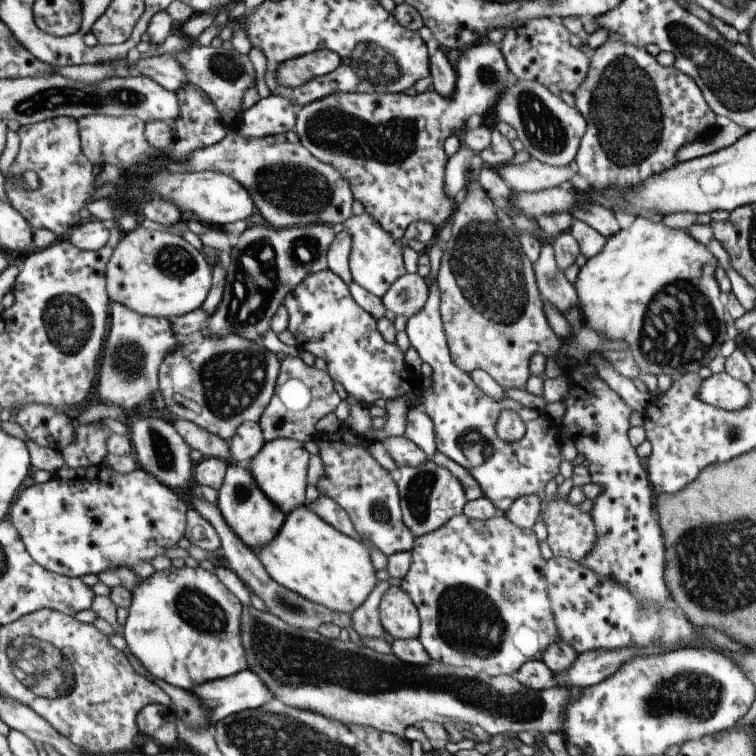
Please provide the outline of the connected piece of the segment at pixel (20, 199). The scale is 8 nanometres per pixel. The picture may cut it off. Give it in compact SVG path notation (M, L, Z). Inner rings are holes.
M54 117L29 125L20 125L19 152L5 178L5 195L10 204L32 226L32 229L52 230L59 239L65 238L70 230L82 222L80 210L84 208L96 192L92 165L81 149L78 122L72 117ZM34 170L40 185L36 190L26 186L22 174Z

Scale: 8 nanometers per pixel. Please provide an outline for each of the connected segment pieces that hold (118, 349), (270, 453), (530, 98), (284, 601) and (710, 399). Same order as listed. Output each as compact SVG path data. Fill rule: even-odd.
M112 304L110 330L97 379L97 390L102 404L113 403L128 414L136 415L139 407L154 398L159 388L159 368L166 355L179 345L168 318L142 316L122 304Z
M277 438L266 441L260 452L246 464L252 478L256 480L258 488L262 490L262 494L266 494L266 498L270 498L270 502L274 502L287 515L292 510L296 510L298 506L304 506L307 502L305 494L306 486L308 486L306 474L310 456L308 450L304 448L303 442Z
M519 79L514 86L508 86L502 92L493 113L498 121L510 124L516 130L518 139L532 159L556 167L574 163L586 132L586 119L578 109L568 106L562 97L552 94L542 84Z
M196 495L193 500L190 500L189 503L192 507L192 511L195 513L200 513L210 524L216 529L218 536L221 540L221 549L223 552L223 563L233 570L240 580L244 582L250 592L253 592L262 599L266 604L266 607L269 609L269 613L280 618L286 624L294 626L294 628L303 628L304 630L315 630L317 631L322 624L337 624L340 628L352 627L352 615L351 614L339 614L339 612L330 610L326 606L306 600L303 596L284 588L284 586L274 582L270 578L270 574L266 572L266 568L260 562L257 553L253 550L250 550L242 540L236 538L234 530L222 520L222 514L215 504L206 502L203 497Z
M726 371L702 378L702 384L695 386L694 393L702 402L727 411L742 410L754 398L745 382L736 380Z

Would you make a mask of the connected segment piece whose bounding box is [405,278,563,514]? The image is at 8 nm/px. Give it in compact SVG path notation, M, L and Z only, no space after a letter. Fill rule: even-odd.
M436 278L430 284L424 308L407 320L405 330L414 350L433 370L430 378L432 386L416 393L420 397L421 408L434 422L437 452L468 470L480 485L484 497L492 501L500 514L506 514L508 508L522 496L542 496L546 484L558 475L563 460L559 441L561 425L555 423L545 411L526 408L510 397L496 402L476 386L470 374L462 372L452 362L440 316L440 290ZM502 410L516 412L524 422L525 433L520 440L504 442L498 438L496 422Z

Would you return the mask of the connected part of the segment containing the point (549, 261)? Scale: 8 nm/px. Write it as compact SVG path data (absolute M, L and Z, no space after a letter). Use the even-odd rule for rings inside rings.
M551 241L544 243L533 267L542 304L550 302L562 316L566 317L568 310L578 303L578 294L574 285L566 278L565 272L558 268Z

